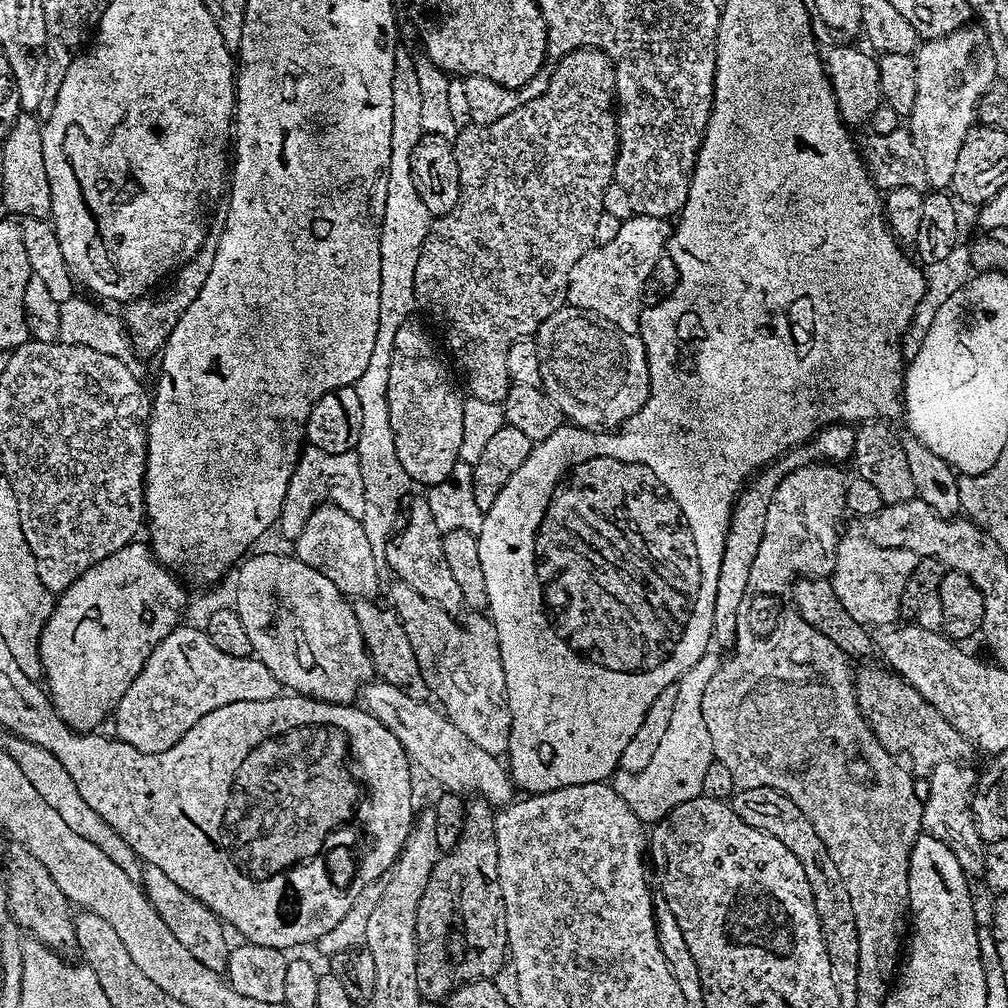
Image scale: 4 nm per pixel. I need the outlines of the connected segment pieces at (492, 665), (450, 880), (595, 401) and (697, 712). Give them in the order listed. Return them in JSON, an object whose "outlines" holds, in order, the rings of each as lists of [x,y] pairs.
{"outlines":[[[[405,582],[397,585],[392,594],[396,602],[394,608],[413,647],[429,693],[448,720],[454,722],[474,746],[482,746],[482,750],[499,757],[502,744],[507,746],[510,742],[508,733],[502,734],[502,730],[509,727],[510,717],[508,698],[502,694],[500,643],[495,628],[470,626],[462,629],[456,626],[446,609],[425,600],[415,588]]],[[[472,798],[467,801],[464,813],[464,829],[458,838],[458,842],[449,852],[441,855],[439,862],[434,866],[430,878],[426,882],[426,890],[422,890],[422,898],[418,902],[418,914],[416,915],[416,977],[420,983],[420,992],[443,992],[448,994],[459,985],[466,985],[468,981],[482,981],[488,977],[488,972],[496,969],[496,964],[506,959],[508,952],[508,931],[506,930],[506,906],[502,898],[498,878],[498,846],[496,845],[496,812],[493,805],[486,800]]],[[[561,306],[549,320],[540,324],[539,379],[575,427],[619,429],[623,420],[630,419],[648,403],[649,353],[644,339],[639,331],[627,332],[627,327],[603,316],[595,307],[568,307],[572,306]]],[[[709,650],[694,662],[690,671],[684,673],[675,685],[678,698],[674,702],[674,714],[670,714],[670,726],[666,726],[666,734],[662,742],[658,742],[658,750],[650,758],[646,768],[635,773],[628,788],[619,789],[620,796],[634,810],[639,820],[645,822],[663,821],[668,811],[682,802],[690,802],[690,798],[701,795],[702,778],[706,778],[706,770],[714,759],[710,730],[706,728],[706,718],[702,718],[702,694],[706,694],[706,682],[714,678],[720,668],[722,656],[719,651]]]]}

